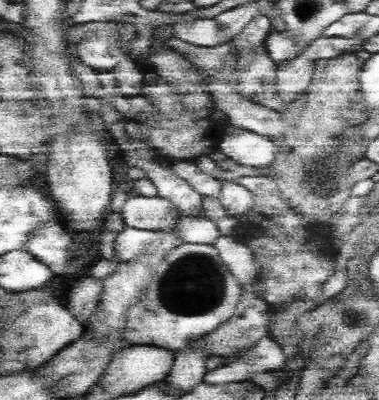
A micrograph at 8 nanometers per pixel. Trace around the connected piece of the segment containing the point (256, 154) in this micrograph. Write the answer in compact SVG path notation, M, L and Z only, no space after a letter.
M247 130L238 131L238 133L230 133L226 137L222 137L220 141L220 151L226 154L230 159L236 161L240 165L246 165L250 167L268 166L274 161L274 155L276 155L277 146L268 138L268 136L262 136Z

